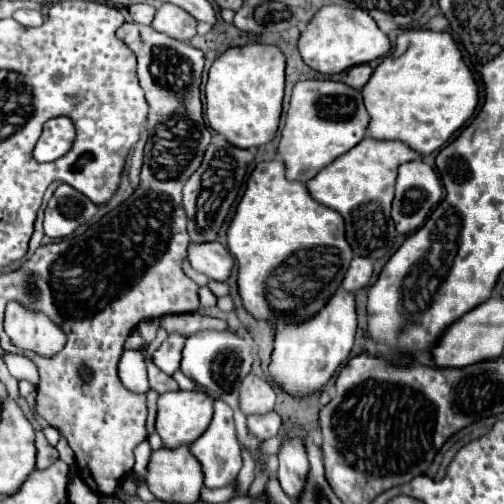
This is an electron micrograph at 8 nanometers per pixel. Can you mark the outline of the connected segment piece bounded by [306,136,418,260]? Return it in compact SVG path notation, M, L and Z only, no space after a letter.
M366 136L358 146L348 150L342 158L336 158L306 184L316 202L342 214L346 222L346 240L356 256L378 260L390 254L396 240L396 228L390 216L396 170L402 162L414 158L418 158L418 154L402 142L378 142Z

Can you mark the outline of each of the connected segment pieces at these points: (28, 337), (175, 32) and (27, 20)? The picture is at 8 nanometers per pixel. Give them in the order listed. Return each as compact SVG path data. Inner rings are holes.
M11 301L6 306L4 330L10 336L14 346L24 348L24 350L32 350L42 356L54 356L61 351L65 344L65 334L60 326L47 318L46 314L28 310L16 301Z
M162 4L152 20L152 28L172 36L174 40L188 40L196 34L196 20L174 4Z
M16 10L14 20L20 22L22 26L40 26L42 24L42 14L36 10Z

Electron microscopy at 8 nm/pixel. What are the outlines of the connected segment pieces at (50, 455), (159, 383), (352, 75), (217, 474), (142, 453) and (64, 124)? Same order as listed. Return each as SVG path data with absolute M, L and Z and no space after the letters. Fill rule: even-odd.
M40 430L36 432L36 450L38 450L38 454L36 454L36 468L38 468L38 470L44 470L44 468L48 468L52 462L58 460L56 448L46 442L46 438L44 438L44 434L42 434Z
M146 354L146 364L148 364L148 380L150 380L152 390L156 390L158 394L168 392L168 390L178 390L178 384L174 382L174 378L164 374L160 368L156 368L148 354Z
M358 64L348 70L344 82L354 90L362 90L362 86L370 80L370 76L372 76L372 68L368 64Z
M214 400L214 418L208 426L208 430L190 444L190 452L192 456L202 464L202 472L204 472L204 486L206 488L222 488L228 486L230 482L236 480L240 468L242 468L242 458L240 458L240 442L236 438L236 430L234 430L234 410L230 410L230 406L226 406L226 402L222 400Z
M144 440L142 444L138 444L136 446L136 450L134 450L134 456L136 456L136 464L134 464L134 472L138 472L140 476L144 476L144 470L146 470L146 464L148 464L148 458L150 458L150 446L148 446L148 442Z
M66 116L50 118L44 124L38 144L34 146L34 158L38 162L52 162L70 150L72 140L74 140L72 120Z

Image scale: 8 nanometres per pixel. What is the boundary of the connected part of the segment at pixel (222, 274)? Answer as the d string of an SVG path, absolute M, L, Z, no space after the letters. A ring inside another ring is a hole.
M202 242L198 246L188 246L188 260L194 270L206 274L212 280L228 280L234 258L220 242Z

